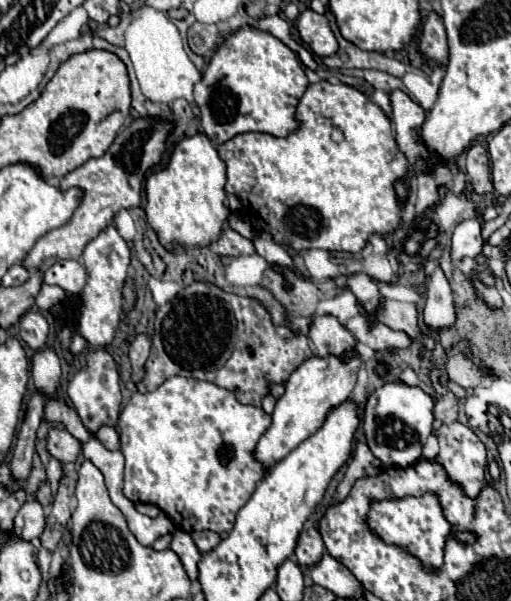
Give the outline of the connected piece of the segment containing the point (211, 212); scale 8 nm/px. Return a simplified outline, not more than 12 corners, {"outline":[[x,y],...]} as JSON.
{"outline":[[197,132],[147,176],[161,244],[207,246],[225,208],[225,164]]}

